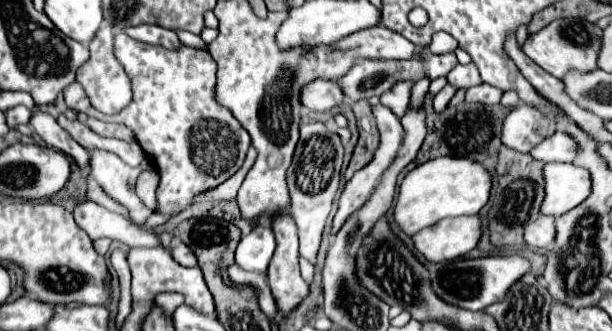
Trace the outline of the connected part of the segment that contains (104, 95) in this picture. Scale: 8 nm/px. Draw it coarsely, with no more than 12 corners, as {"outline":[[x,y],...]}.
{"outline":[[113,28],[91,40],[77,82],[93,108],[115,114],[131,84],[113,54]]}

